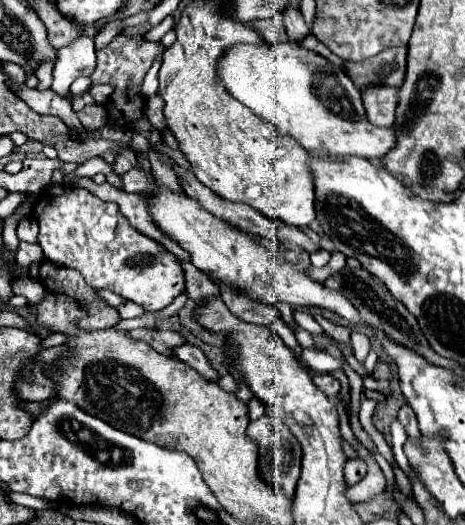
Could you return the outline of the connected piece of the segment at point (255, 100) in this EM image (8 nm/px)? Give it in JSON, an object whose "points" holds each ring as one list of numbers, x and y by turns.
{"points":[[237,44,225,50,225,54,217,62,217,76,225,90,249,106,257,116,269,120,275,124,279,130,285,130,293,140,297,140,305,150,315,150,315,148,325,148,335,156,361,156,361,158,383,158,385,152,393,148,395,134,393,128,381,130,379,126,373,126,365,118,363,102,361,102,361,92,353,86,353,82,343,74,341,68,331,64,327,58,305,50,301,46,291,44]]}

